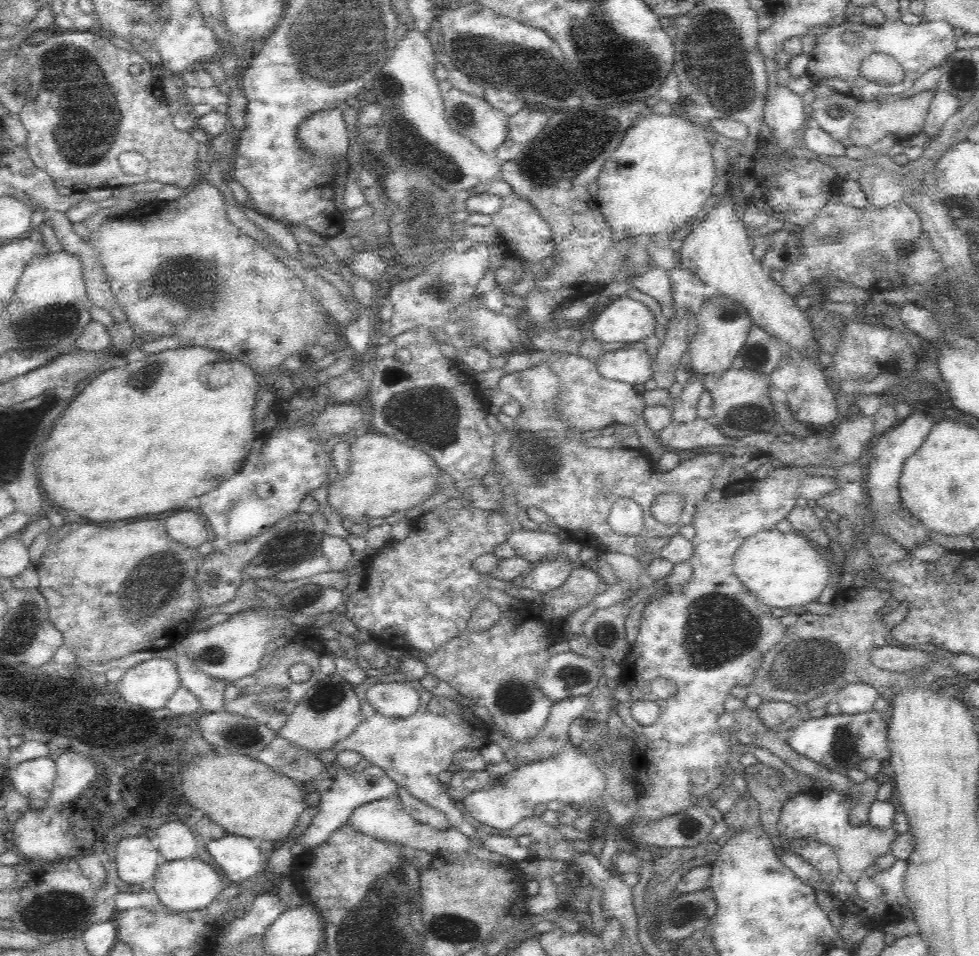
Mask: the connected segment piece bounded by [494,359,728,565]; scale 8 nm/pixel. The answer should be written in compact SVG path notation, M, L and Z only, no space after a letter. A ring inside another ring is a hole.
M549 359L523 371L504 374L499 380L497 389L509 395L510 400L515 400L522 409L522 414L518 419L506 421L503 430L497 432L498 436L494 446L497 471L495 477L501 480L502 490L506 494L512 494L519 507L527 509L535 506L544 511L550 521L566 532L568 540L593 546L597 552L621 552L633 556L647 565L649 561L646 561L646 558L652 554L649 547L651 538L679 537L680 528L691 525L697 505L705 499L707 492L713 489L712 479L728 460L728 454L718 454L718 452L698 454L690 460L681 460L674 469L658 472L649 457L638 452L638 449L604 450L587 446L581 440L582 433L572 431L566 425L566 421L558 419L558 413L554 409L554 400L558 396L558 375L549 365ZM660 494L680 494L685 498L682 515L679 522L674 525L662 524L656 521L651 514L651 506L654 505L656 496L660 496ZM621 498L632 499L642 508L644 524L637 537L617 534L608 525L607 519L612 505Z

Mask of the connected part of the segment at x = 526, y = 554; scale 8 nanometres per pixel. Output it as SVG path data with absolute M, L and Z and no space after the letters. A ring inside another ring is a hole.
M540 529L532 530L513 530L508 536L508 543L514 547L516 555L533 563L538 563L552 556L559 556L562 541L557 534L543 532Z

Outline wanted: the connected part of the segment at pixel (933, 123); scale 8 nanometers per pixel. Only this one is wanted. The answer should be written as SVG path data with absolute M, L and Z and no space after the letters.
M935 89L922 133L926 134L928 138L936 136L941 132L946 120L958 112L962 105L963 101L957 96Z

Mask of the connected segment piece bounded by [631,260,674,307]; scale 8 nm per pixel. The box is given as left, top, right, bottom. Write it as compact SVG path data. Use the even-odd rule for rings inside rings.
M650 260L648 270L638 274L631 282L631 286L655 298L660 306L674 306L669 270L655 266Z

